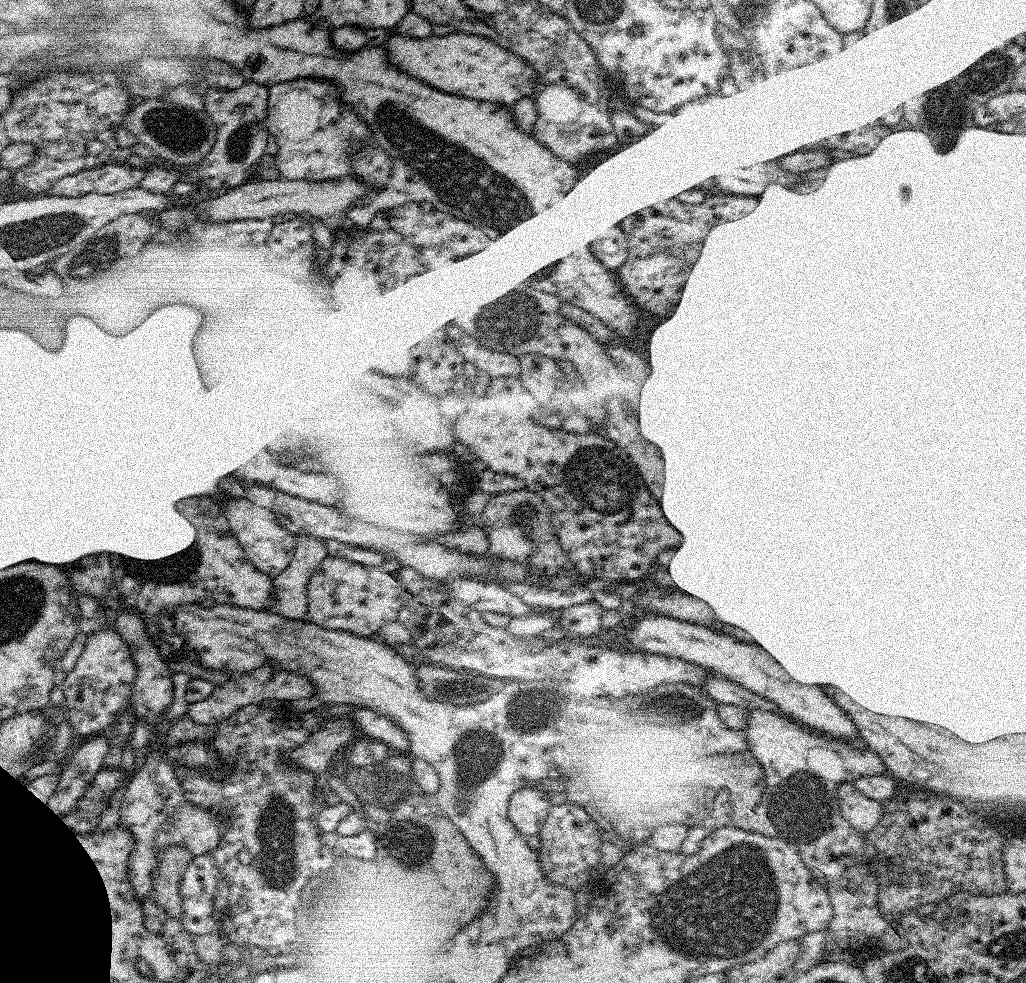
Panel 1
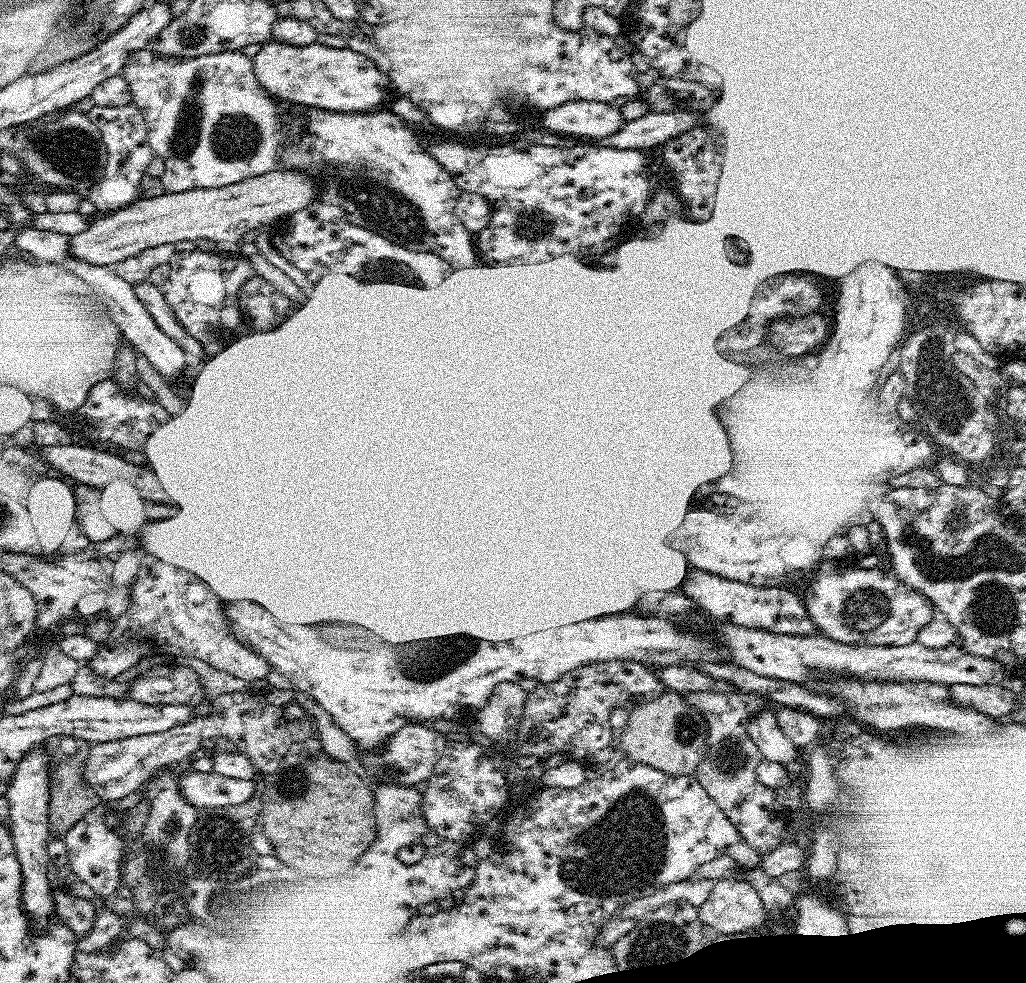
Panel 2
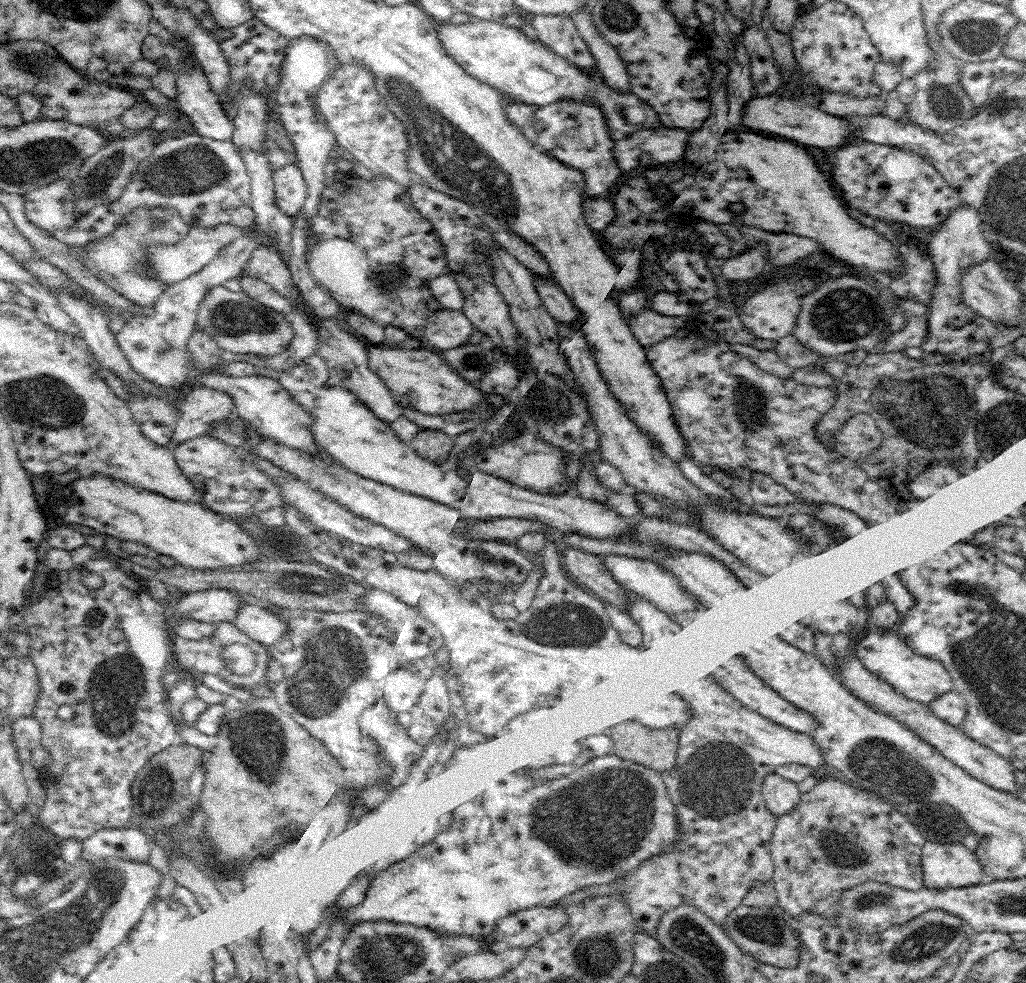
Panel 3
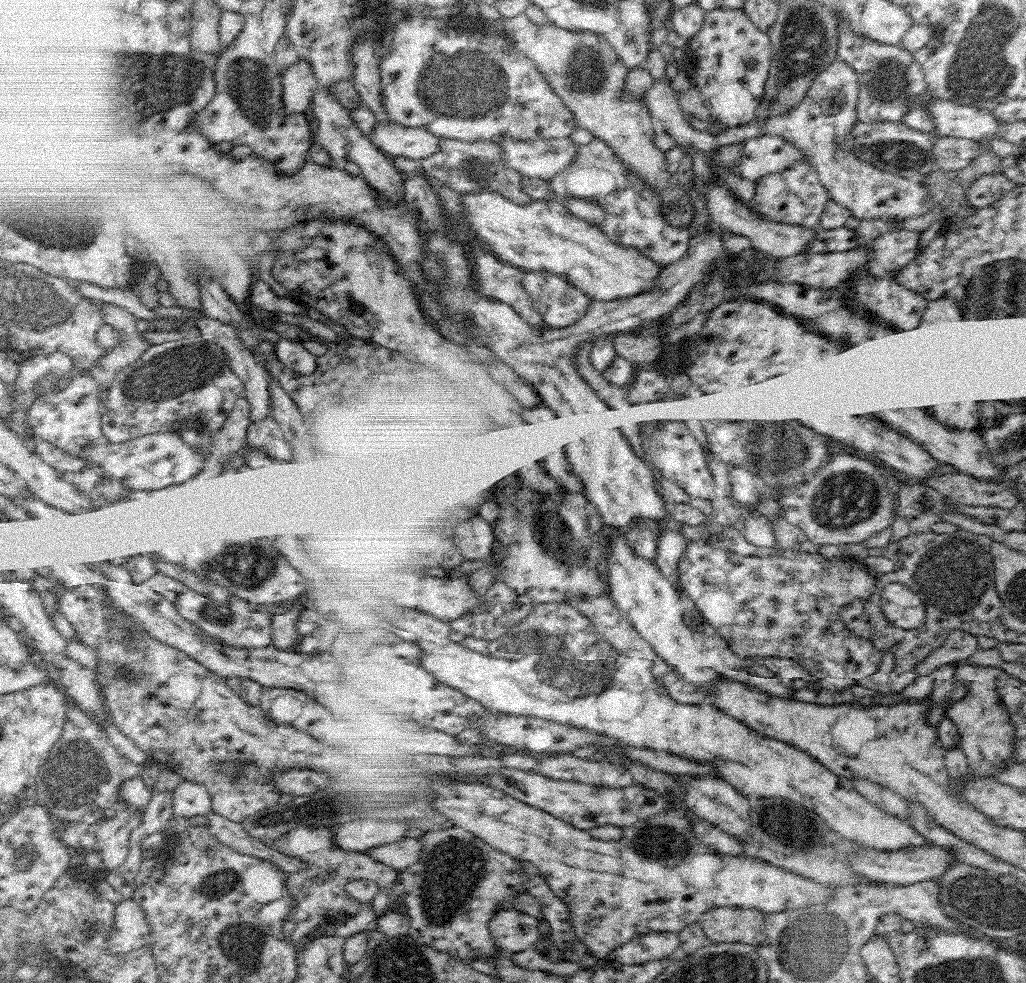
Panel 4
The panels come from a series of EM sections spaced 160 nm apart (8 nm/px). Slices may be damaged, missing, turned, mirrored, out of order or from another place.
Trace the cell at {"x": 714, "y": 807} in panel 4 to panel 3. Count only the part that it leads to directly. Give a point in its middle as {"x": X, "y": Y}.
{"x": 725, "y": 829}

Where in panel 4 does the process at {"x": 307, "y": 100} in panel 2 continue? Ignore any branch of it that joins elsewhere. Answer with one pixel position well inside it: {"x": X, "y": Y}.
{"x": 550, "y": 237}

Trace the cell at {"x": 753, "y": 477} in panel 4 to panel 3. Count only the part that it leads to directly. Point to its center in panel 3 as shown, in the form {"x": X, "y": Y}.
{"x": 741, "y": 269}

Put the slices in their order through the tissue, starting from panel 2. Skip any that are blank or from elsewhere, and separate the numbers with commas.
2, 1, 3, 4

